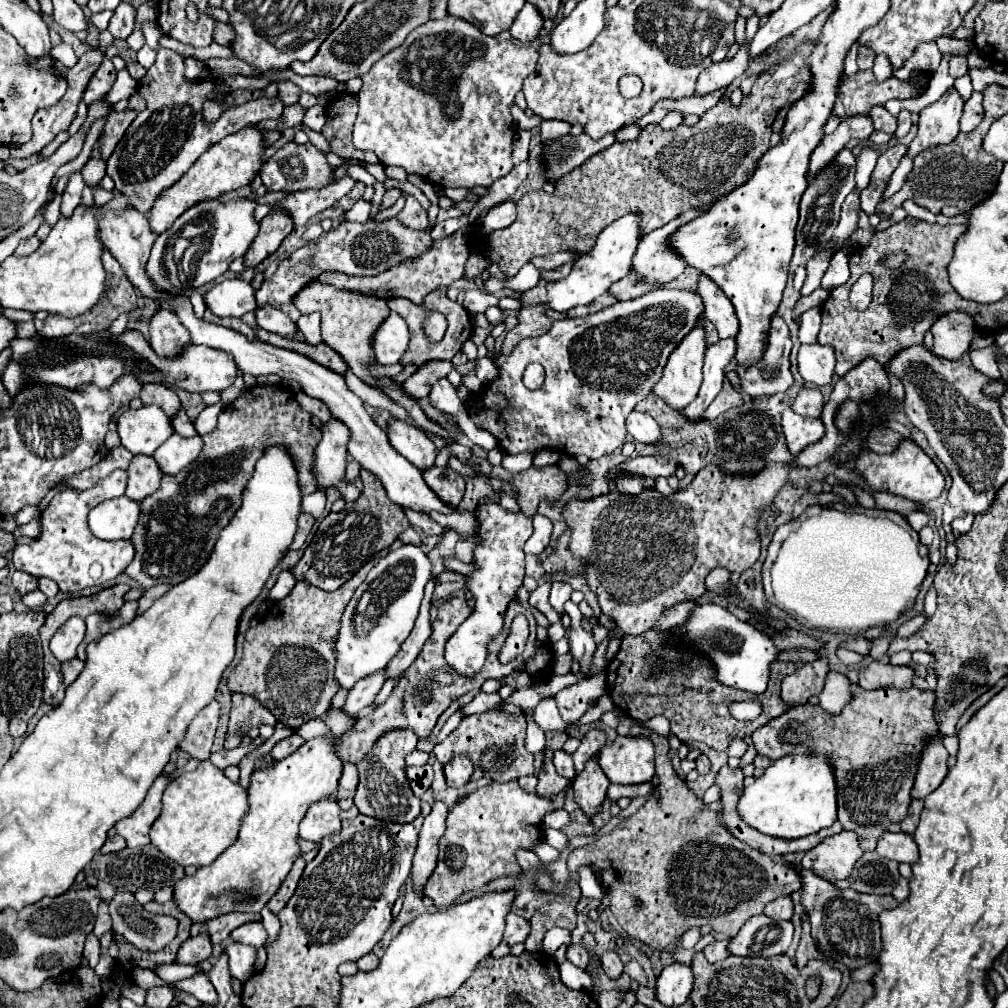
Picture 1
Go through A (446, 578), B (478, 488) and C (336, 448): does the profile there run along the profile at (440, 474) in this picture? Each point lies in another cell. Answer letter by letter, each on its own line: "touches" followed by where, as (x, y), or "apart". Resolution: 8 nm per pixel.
A: apart
B: touches (463, 492)
C: apart

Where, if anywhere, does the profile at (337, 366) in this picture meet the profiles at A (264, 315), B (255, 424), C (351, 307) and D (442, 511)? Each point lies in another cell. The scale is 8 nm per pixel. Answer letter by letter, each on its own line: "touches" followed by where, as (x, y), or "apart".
A: touches (274, 332)
B: apart
C: touches (337, 353)
D: touches (302, 354)

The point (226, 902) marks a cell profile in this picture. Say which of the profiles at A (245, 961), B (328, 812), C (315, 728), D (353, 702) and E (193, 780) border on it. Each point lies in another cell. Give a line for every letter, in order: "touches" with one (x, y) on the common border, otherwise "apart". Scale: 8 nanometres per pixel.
A: apart
B: touches (306, 811)
C: touches (322, 736)
D: touches (347, 713)
E: touches (235, 836)

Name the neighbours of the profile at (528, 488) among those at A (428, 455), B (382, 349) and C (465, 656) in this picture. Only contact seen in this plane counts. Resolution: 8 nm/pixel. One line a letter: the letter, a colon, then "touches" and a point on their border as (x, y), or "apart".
A: apart
B: apart
C: touches (526, 513)

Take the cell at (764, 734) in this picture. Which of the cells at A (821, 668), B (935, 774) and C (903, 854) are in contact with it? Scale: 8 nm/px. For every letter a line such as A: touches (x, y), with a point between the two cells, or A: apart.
A: touches (798, 705)
B: touches (917, 764)
C: touches (878, 839)

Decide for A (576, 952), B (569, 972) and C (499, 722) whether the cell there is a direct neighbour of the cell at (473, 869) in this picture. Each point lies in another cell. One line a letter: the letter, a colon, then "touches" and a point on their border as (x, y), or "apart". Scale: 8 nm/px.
A: apart
B: apart
C: touches (503, 782)

